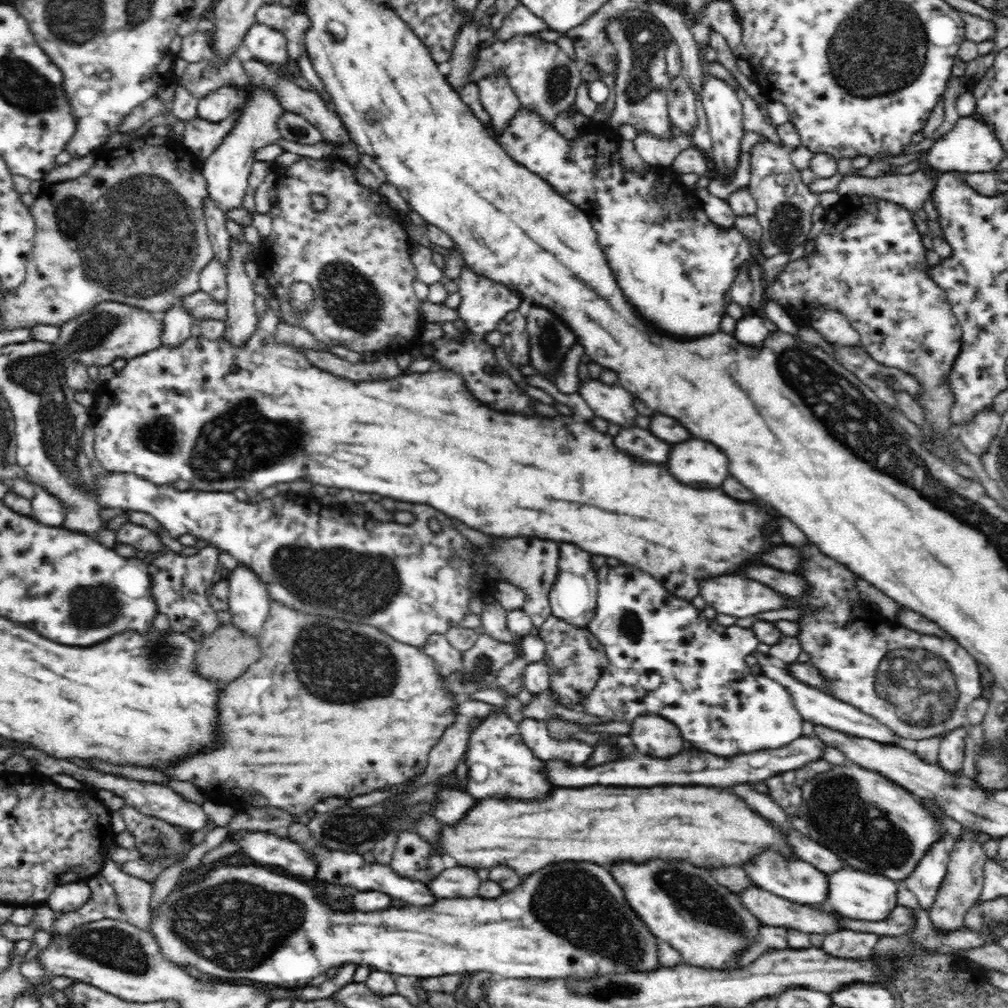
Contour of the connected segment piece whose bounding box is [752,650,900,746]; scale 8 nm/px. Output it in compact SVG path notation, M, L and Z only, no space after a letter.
M756 650L752 655L755 656L760 671L764 673L764 676L772 677L772 679L782 684L784 688L787 688L796 709L798 709L798 712L802 715L804 720L808 720L808 722L812 722L814 725L822 725L824 727L839 730L840 732L851 736L863 737L864 739L876 741L880 745L898 746L900 738L898 738L896 733L893 733L886 727L886 725L880 723L876 717L872 717L872 715L860 711L859 708L848 704L846 701L841 701L839 698L833 697L826 691L800 682L800 680L789 671L788 667L781 666L768 654Z

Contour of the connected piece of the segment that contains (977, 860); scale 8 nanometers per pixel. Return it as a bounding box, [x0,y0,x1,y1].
[928,841,989,932]

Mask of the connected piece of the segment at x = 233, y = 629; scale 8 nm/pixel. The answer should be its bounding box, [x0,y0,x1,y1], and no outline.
[195,621,260,680]

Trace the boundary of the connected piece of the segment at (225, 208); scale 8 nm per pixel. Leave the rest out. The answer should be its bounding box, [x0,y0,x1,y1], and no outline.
[201,87,285,219]

